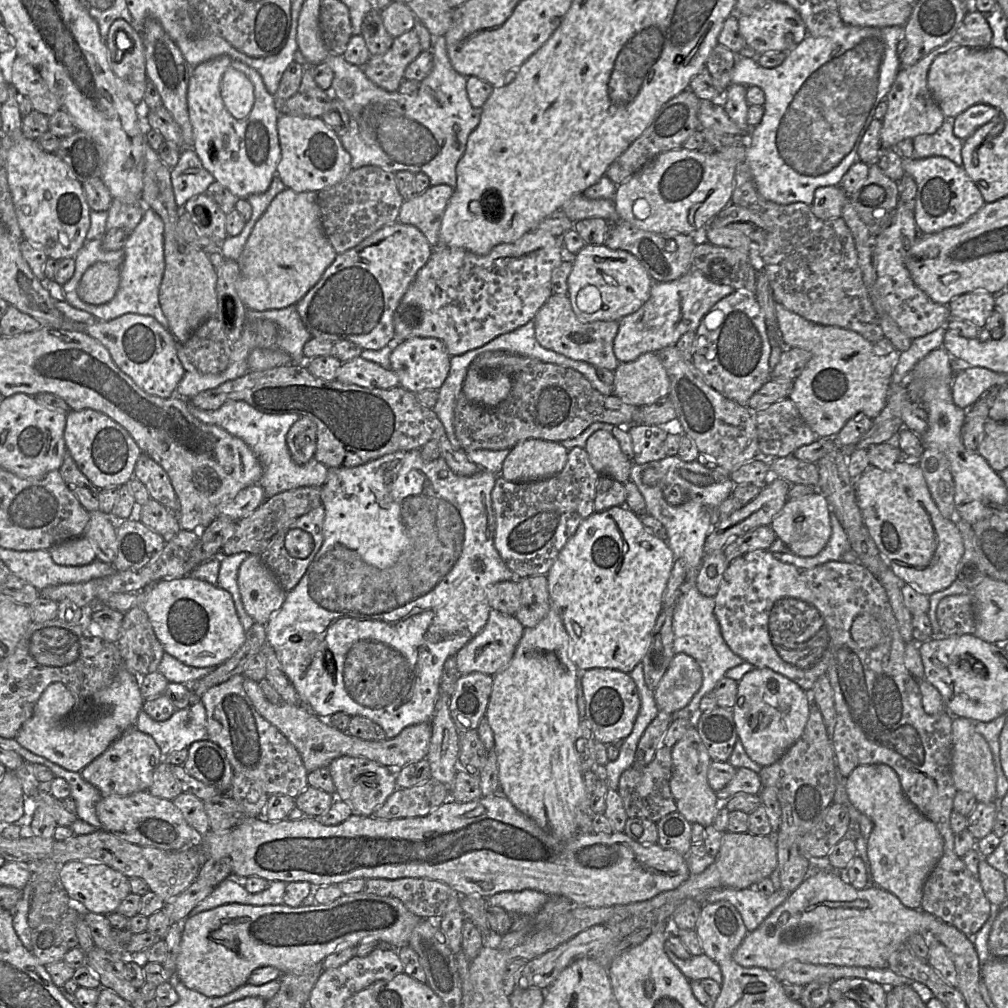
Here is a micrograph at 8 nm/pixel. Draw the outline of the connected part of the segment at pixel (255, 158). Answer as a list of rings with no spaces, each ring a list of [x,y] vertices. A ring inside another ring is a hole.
[[[220,55],[192,68],[187,89],[187,106],[189,120],[192,126],[193,145],[202,166],[214,177],[215,181],[226,187],[238,198],[247,198],[251,194],[265,192],[275,175],[280,159],[280,145],[277,132],[279,113],[276,110],[276,100],[263,82],[261,75],[246,64]],[[234,68],[244,73],[254,88],[254,104],[251,111],[243,117],[235,117],[224,105],[220,94],[220,83],[224,72]]]

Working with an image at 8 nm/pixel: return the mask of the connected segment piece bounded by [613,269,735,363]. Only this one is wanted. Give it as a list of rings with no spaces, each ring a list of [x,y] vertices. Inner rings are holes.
[[[692,269],[677,280],[653,282],[649,299],[634,313],[619,320],[619,328],[613,343],[617,360],[630,362],[646,352],[656,352],[664,347],[676,345],[688,331],[696,331],[704,317],[714,310],[712,307],[733,293],[732,286],[710,281],[702,272]]]

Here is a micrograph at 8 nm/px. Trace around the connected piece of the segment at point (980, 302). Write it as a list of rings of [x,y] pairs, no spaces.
[[[977,291],[962,294],[951,300],[947,306],[951,318],[963,320],[982,329],[995,309],[994,300],[994,295]]]

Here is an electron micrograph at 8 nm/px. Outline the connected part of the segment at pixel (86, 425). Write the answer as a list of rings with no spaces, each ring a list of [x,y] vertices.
[[[70,410],[64,430],[66,450],[78,469],[98,489],[122,487],[134,478],[135,466],[143,454],[128,431],[106,414],[93,410]]]

